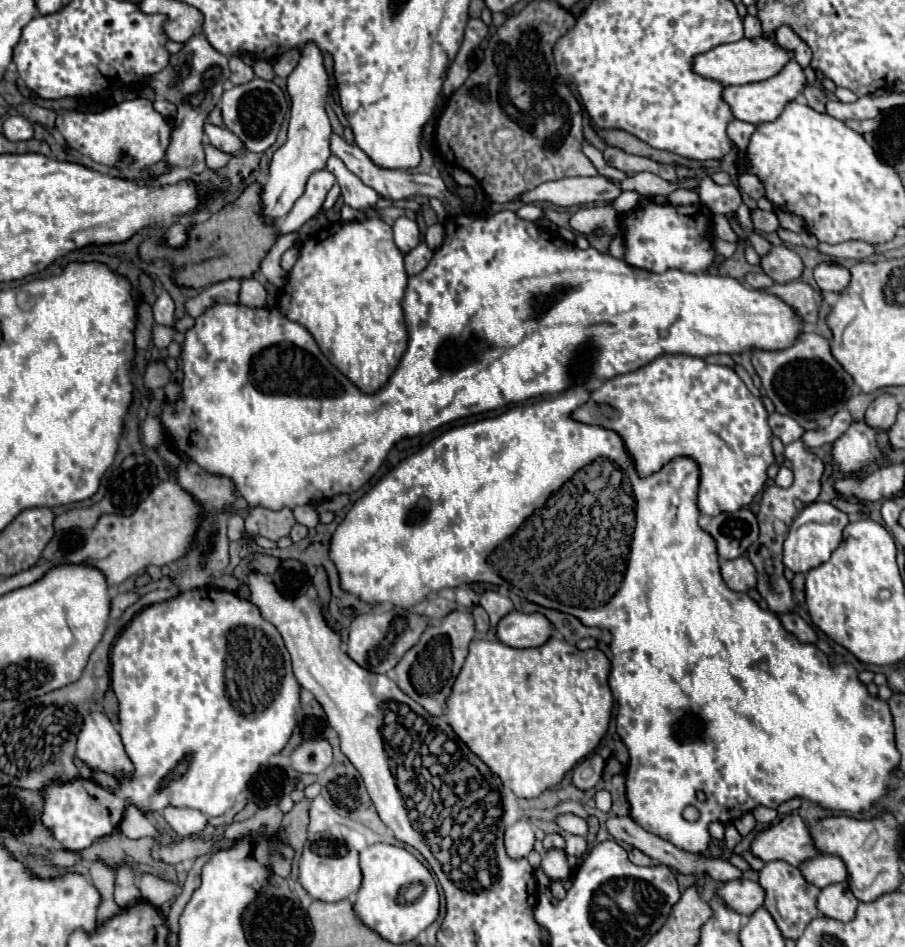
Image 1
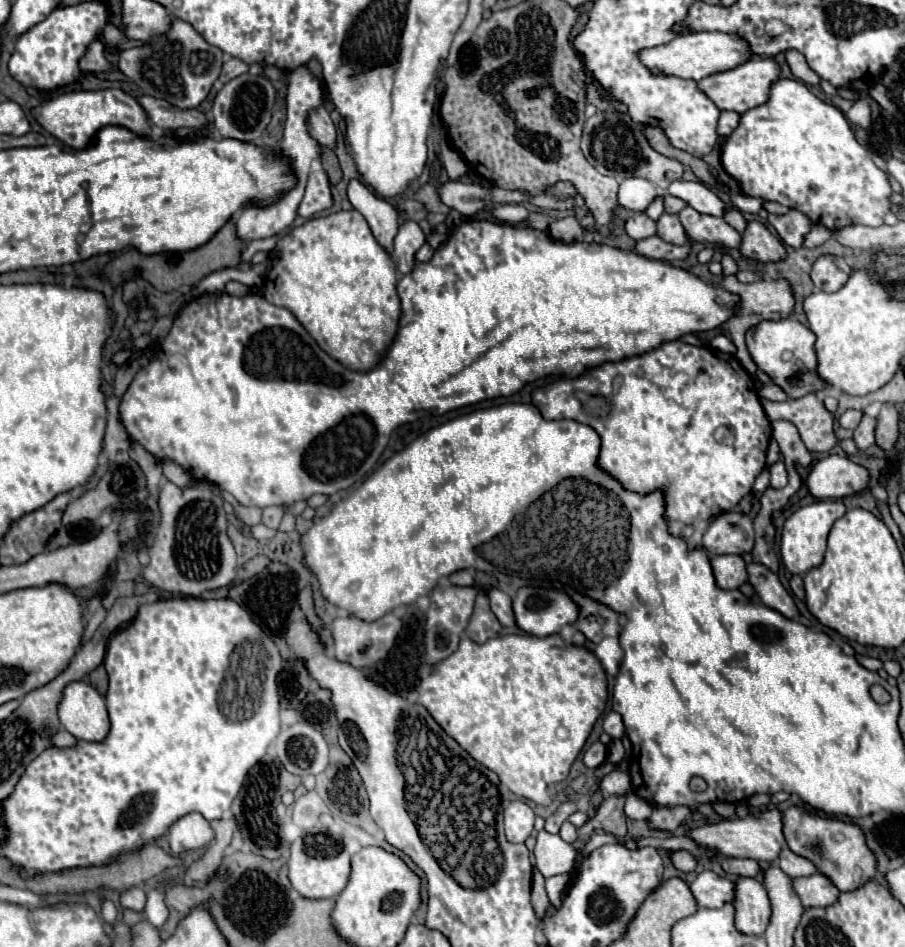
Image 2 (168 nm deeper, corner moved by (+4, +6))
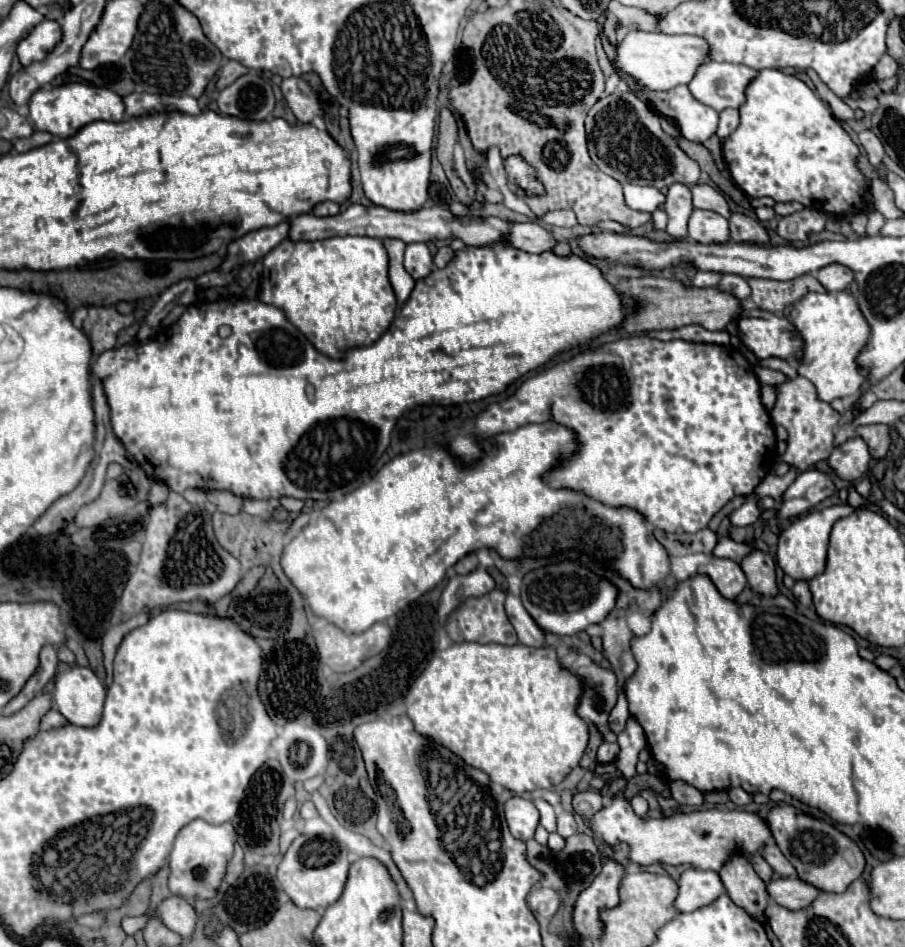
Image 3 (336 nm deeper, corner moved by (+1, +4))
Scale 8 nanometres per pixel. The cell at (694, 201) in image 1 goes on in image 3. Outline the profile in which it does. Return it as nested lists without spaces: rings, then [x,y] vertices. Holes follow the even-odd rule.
[[[632,90],[602,96],[586,116],[586,134],[590,158],[620,184],[654,186],[662,190],[670,186],[670,182],[692,186],[700,178],[700,166],[678,146],[678,140],[662,130],[660,116]]]

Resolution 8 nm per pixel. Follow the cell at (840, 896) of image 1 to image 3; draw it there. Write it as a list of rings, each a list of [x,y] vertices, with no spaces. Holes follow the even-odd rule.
[[[776,878],[776,880],[770,880],[766,884],[766,890],[768,890],[768,896],[788,908],[788,910],[800,910],[800,908],[806,908],[816,896],[818,896],[818,890],[814,886],[806,886],[806,882],[798,880],[798,878]]]

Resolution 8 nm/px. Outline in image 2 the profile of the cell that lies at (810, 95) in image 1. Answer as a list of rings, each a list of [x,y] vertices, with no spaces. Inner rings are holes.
[[[787,50],[785,58],[787,58],[787,64],[789,64],[795,78],[799,78],[805,84],[813,84],[813,86],[819,84],[819,76],[815,76],[815,72],[811,72],[811,68],[807,66],[807,60],[803,58],[803,54],[799,54],[797,50]]]

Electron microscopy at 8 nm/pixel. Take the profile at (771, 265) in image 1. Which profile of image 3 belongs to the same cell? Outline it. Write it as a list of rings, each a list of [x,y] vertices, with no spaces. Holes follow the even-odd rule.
[[[732,212],[728,222],[730,222],[730,238],[734,238],[734,242],[762,242],[762,244],[770,242],[768,232],[754,218],[748,218],[740,212]]]

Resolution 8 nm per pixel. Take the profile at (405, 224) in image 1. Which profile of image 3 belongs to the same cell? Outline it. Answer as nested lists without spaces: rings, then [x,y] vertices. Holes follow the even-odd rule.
[[[422,242],[420,244],[408,244],[406,252],[404,252],[404,268],[416,280],[426,278],[434,268],[432,254],[430,254],[428,246]]]

